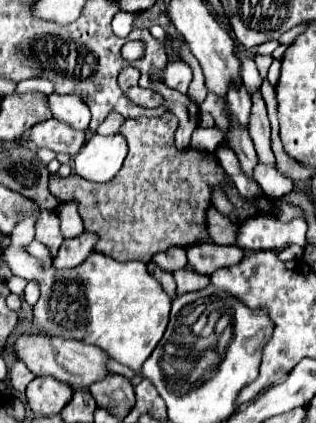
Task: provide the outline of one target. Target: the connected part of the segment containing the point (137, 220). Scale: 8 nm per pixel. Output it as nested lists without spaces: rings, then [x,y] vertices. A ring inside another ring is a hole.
[[[163,114],[159,118],[139,116],[139,118],[131,118],[131,120],[123,122],[119,132],[129,142],[129,154],[123,162],[123,168],[115,174],[113,180],[109,180],[105,184],[89,182],[77,174],[71,174],[67,178],[61,178],[57,174],[51,176],[49,192],[59,200],[59,206],[67,204],[71,200],[77,202],[77,210],[79,210],[79,216],[85,224],[85,230],[99,236],[99,242],[95,244],[93,252],[111,256],[119,262],[141,260],[147,264],[147,262],[151,262],[153,254],[165,252],[167,248],[173,248],[173,246],[187,248],[187,246],[195,246],[195,244],[203,244],[203,242],[213,242],[209,232],[207,232],[207,212],[211,208],[211,192],[215,186],[221,186],[225,190],[229,202],[233,204],[233,210],[229,214],[231,222],[241,224],[247,218],[253,218],[257,214],[273,216],[277,212],[275,200],[271,200],[269,196],[259,196],[255,202],[243,200],[239,196],[239,192],[227,180],[215,152],[203,152],[203,150],[195,150],[195,148],[179,150],[175,146],[175,140],[173,140],[177,124],[179,122],[173,114]]]

